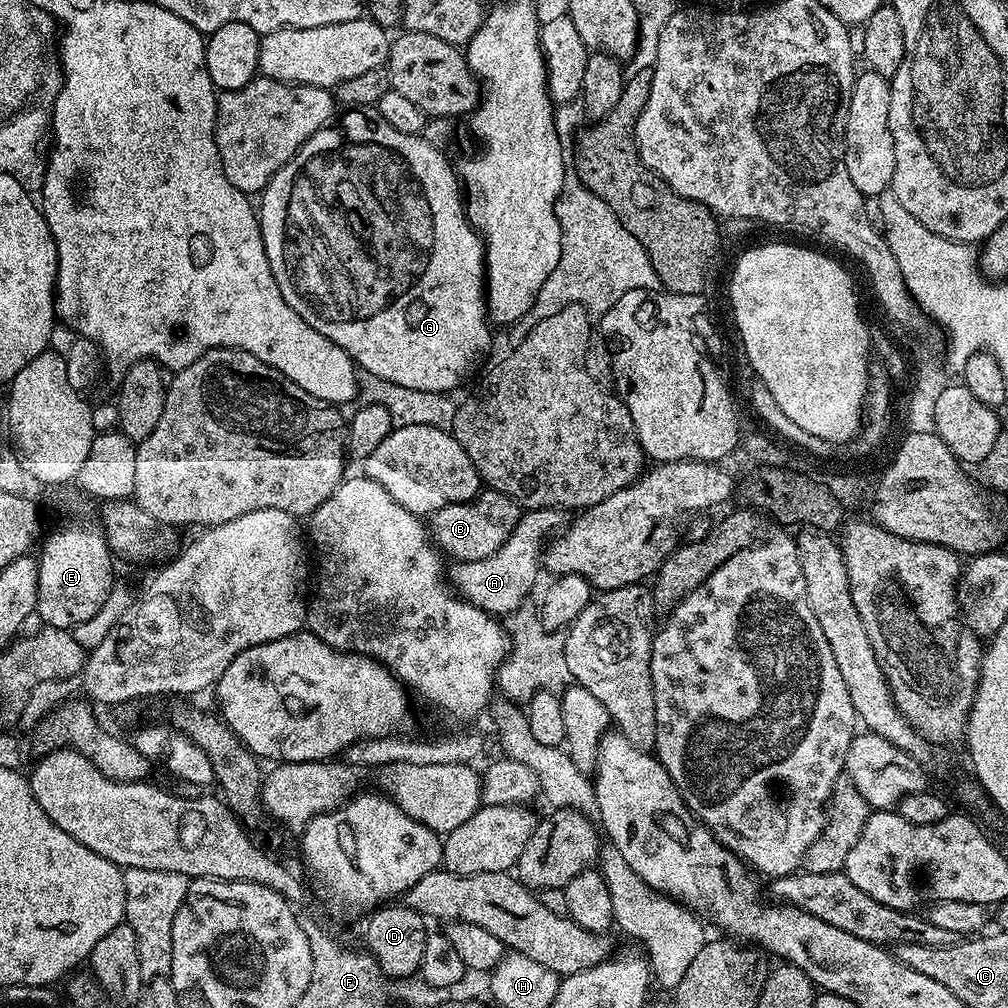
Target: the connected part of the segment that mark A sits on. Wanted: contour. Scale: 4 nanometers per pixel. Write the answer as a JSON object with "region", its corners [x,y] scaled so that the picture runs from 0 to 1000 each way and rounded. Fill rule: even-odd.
{"region":[[[526,504],[517,511],[510,530],[486,554],[474,558],[461,556],[449,559],[443,564],[442,575],[457,595],[465,595],[479,607],[493,613],[505,611],[510,605],[521,602],[524,590],[532,579],[532,570],[538,567],[538,545],[549,530],[561,523],[561,509],[554,504]]]}

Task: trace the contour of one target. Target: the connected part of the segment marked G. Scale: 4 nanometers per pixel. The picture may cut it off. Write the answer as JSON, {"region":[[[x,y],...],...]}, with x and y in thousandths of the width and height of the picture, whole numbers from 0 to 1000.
{"region":[[[345,109],[340,113],[342,115],[338,114],[328,125],[316,127],[299,145],[296,153],[292,153],[292,157],[284,161],[276,173],[272,173],[257,195],[258,231],[268,268],[286,303],[304,320],[312,323],[315,331],[339,343],[354,366],[367,368],[384,379],[406,384],[407,387],[448,391],[455,381],[462,380],[472,368],[475,370],[481,364],[480,356],[488,341],[488,333],[484,330],[486,314],[482,309],[480,239],[464,217],[458,180],[450,163],[448,167],[447,161],[440,156],[441,152],[423,141],[420,134],[399,133],[399,129],[391,129],[391,125],[384,123],[379,116],[361,109]]]}

